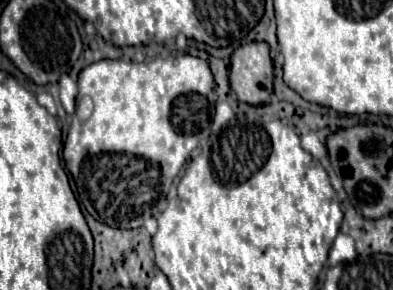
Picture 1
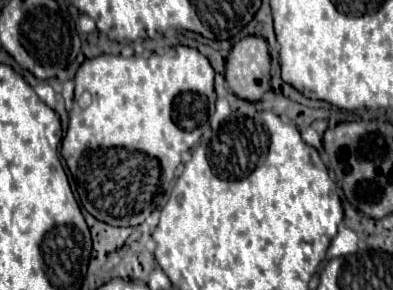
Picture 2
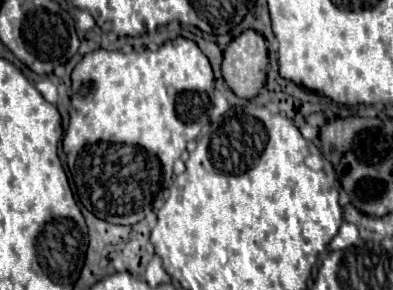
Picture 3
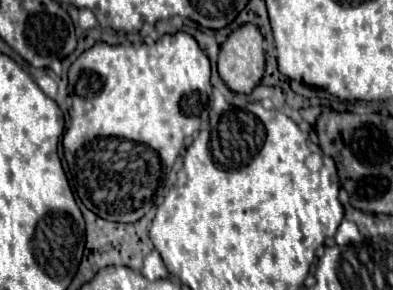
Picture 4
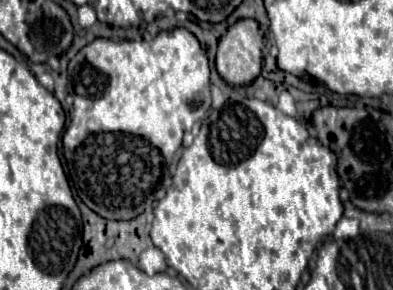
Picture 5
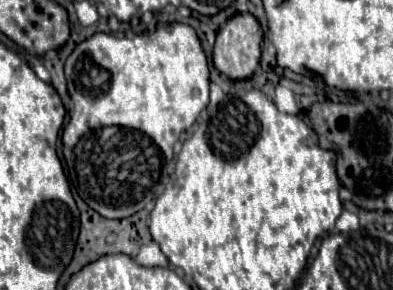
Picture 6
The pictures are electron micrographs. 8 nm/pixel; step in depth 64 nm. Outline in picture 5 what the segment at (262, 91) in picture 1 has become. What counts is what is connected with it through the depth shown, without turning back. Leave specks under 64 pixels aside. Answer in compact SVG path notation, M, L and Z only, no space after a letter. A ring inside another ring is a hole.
M238 20L218 42L216 70L230 86L252 84L262 70L264 38L256 20Z

